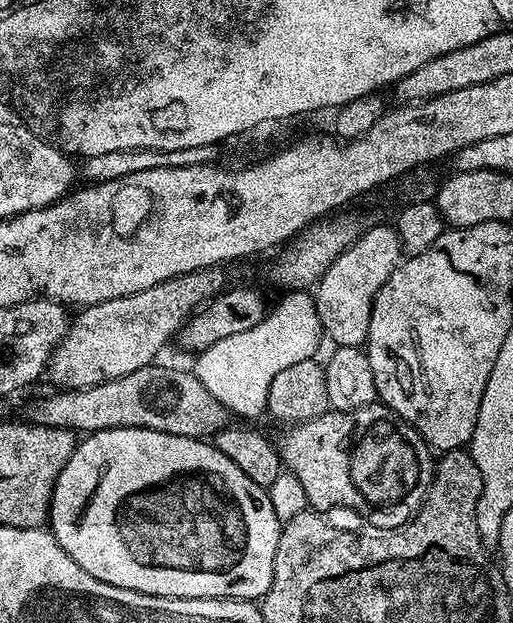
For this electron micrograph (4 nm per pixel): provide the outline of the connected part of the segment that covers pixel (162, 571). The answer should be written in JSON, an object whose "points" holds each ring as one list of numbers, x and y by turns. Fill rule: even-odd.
{"points":[[101,429,90,433,85,441,76,446,67,459,63,471,59,471,59,479,53,488,49,504,48,528,54,539,95,579,103,583,111,583,111,587,123,587,131,591,139,591,156,597,223,597,256,602,265,596,271,587,275,551,279,547,279,535,283,522,275,515,275,507,271,507,271,499,266,486,255,483,219,451,216,444,205,439,171,435,154,429]]}

